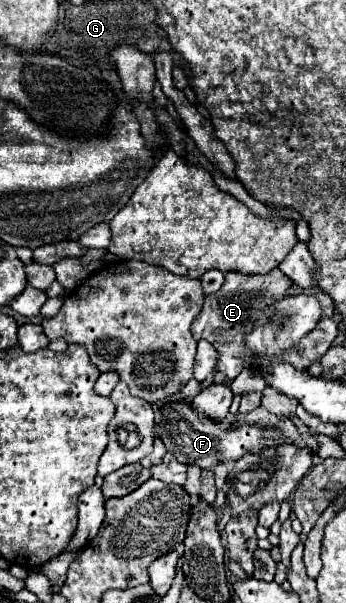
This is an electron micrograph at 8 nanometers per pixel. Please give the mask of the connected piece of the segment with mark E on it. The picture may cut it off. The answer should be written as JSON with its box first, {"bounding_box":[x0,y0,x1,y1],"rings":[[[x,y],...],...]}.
{"bounding_box":[192,269,328,379],"rings":[[[272,269],[266,275],[228,273],[224,285],[220,287],[220,291],[216,291],[216,293],[206,297],[200,315],[192,323],[192,335],[194,335],[196,341],[206,339],[206,341],[210,341],[214,345],[214,349],[220,353],[216,369],[222,371],[228,379],[234,379],[240,371],[250,369],[250,367],[252,369],[258,367],[256,365],[258,357],[246,349],[246,335],[254,329],[254,321],[260,317],[260,309],[276,303],[278,299],[294,297],[294,295],[300,295],[300,293],[318,295],[320,301],[322,301],[322,297],[328,297],[318,287],[314,287],[314,289],[300,289],[292,279],[288,279],[288,287],[286,287],[286,275],[280,269]]]}

